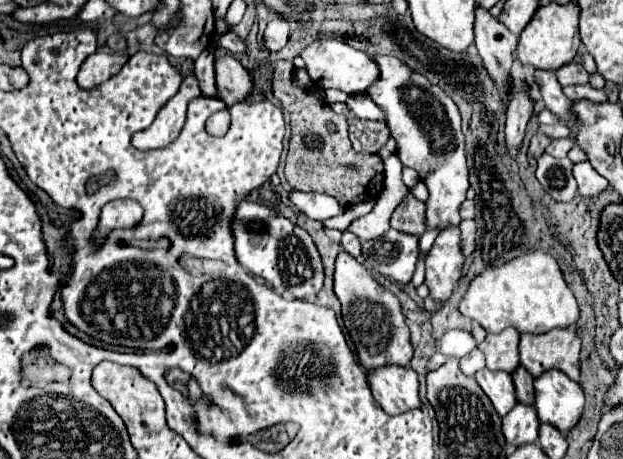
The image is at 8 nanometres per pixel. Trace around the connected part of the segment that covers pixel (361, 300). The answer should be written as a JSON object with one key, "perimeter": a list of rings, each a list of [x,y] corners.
{"perimeter":[[[340,251],[336,257],[334,269],[334,293],[342,303],[342,319],[350,333],[350,339],[356,347],[360,363],[374,371],[384,365],[408,365],[412,359],[412,343],[406,319],[402,315],[400,301],[394,293],[384,289],[370,271],[352,259],[346,251]]]}

